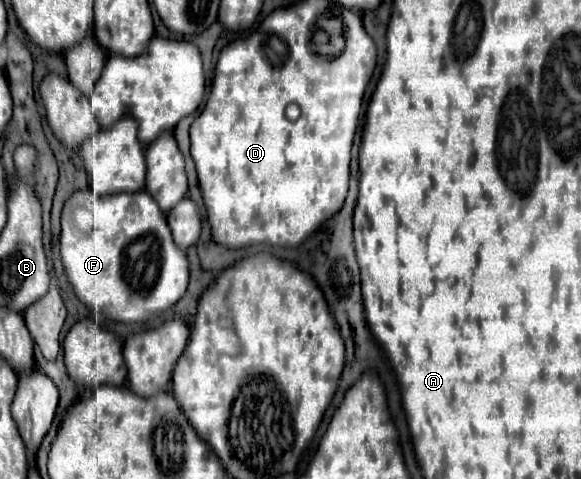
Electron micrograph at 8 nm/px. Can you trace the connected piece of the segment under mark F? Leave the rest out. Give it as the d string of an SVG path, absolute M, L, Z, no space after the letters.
M85 190L85 192L75 192L63 208L63 216L61 216L61 260L63 266L67 270L67 278L77 294L77 298L91 308L93 312L101 312L103 316L111 318L111 320L119 320L119 322L145 322L149 318L155 318L163 312L167 312L171 306L175 306L181 296L187 290L189 284L189 260L187 254L181 252L181 248L177 248L177 244L173 244L173 234L169 232L169 226L165 224L165 216L161 216L161 210L157 208L157 204L153 204L153 196L149 196L149 192L141 190L141 192L121 192L121 196L93 196L93 192Z

